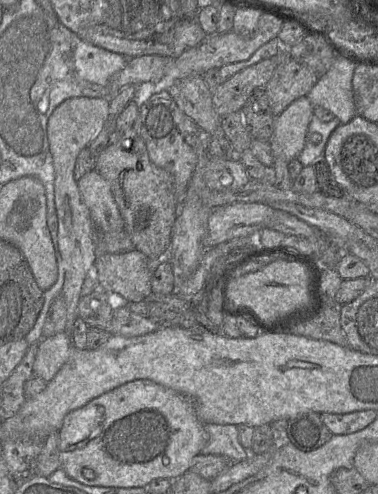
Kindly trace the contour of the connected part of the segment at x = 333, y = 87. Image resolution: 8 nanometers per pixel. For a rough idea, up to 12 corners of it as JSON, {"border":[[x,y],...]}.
{"border":[[336,56],[306,95],[341,124],[357,114],[355,67]]}

